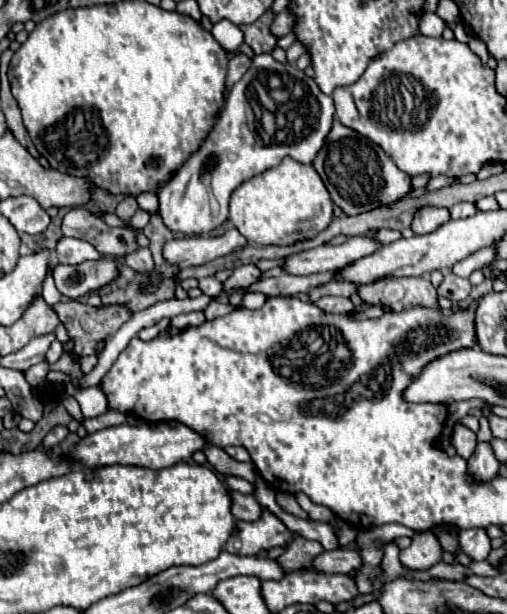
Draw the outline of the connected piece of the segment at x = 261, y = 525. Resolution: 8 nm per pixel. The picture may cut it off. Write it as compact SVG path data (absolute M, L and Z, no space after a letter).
M264 509L262 517L254 523L238 521L238 533L230 537L226 551L234 555L258 555L260 551L282 547L296 535L284 527L284 523Z

